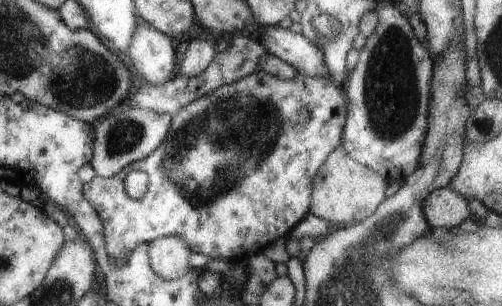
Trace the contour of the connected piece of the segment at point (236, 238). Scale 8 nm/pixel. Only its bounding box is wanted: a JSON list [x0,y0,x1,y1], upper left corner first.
[82,70,345,264]

